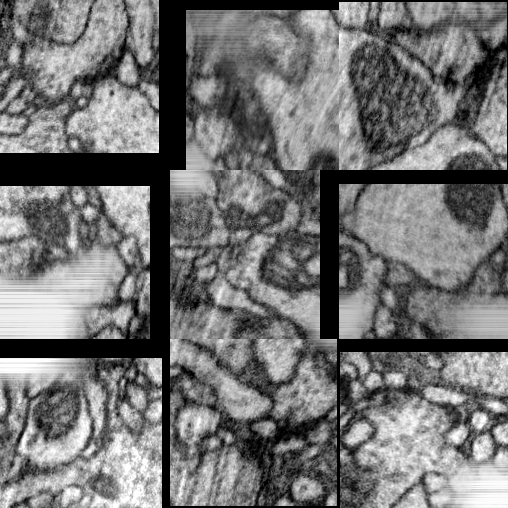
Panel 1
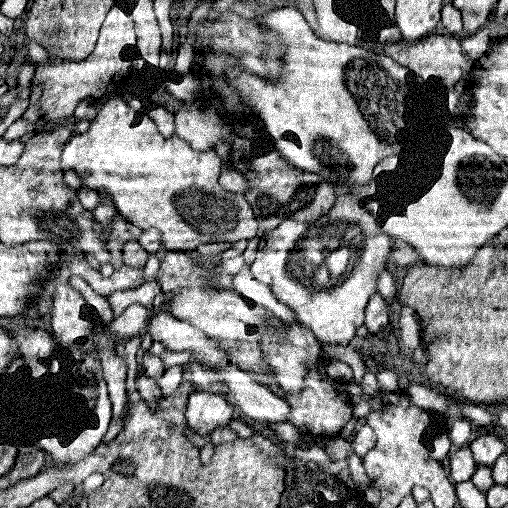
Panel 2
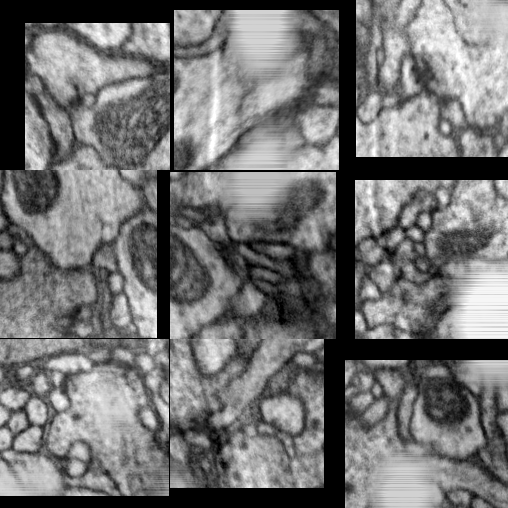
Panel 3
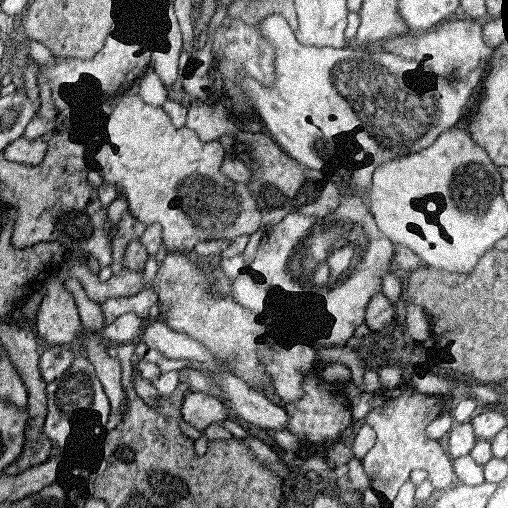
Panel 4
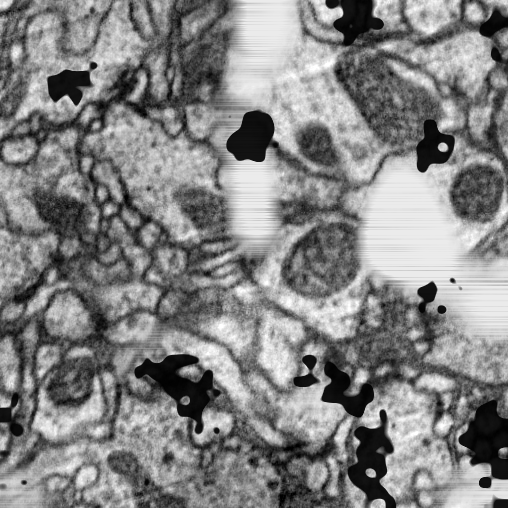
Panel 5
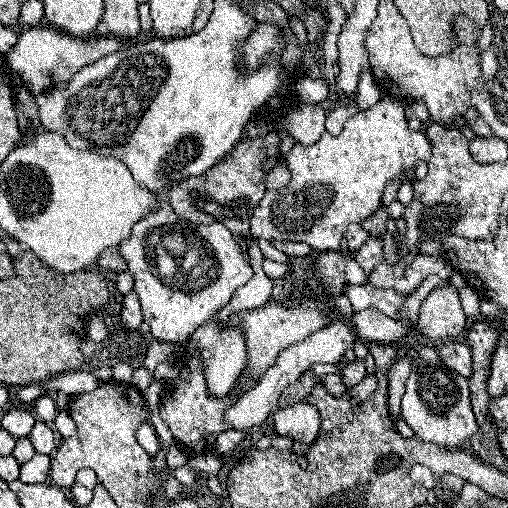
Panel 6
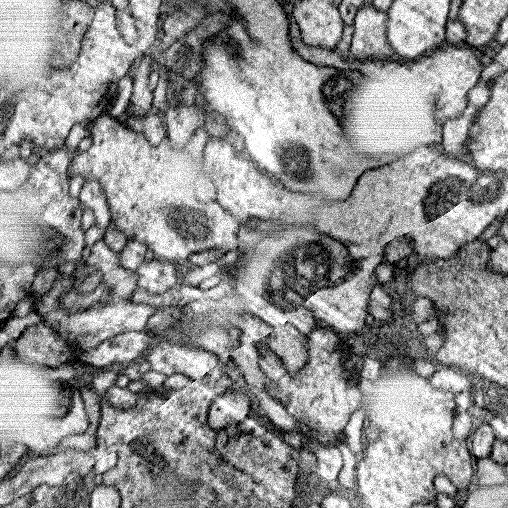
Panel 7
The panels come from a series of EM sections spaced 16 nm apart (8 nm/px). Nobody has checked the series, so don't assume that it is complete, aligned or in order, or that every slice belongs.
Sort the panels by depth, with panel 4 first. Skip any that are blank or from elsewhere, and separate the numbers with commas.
4, 2, 1, 6, 3, 5, 7

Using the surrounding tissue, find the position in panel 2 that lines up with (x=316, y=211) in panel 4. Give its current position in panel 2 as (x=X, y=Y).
(x=309, y=215)

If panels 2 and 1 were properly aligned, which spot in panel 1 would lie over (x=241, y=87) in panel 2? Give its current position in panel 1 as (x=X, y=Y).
(x=265, y=93)

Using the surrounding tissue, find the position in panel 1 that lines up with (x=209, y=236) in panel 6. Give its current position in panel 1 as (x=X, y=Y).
(x=267, y=244)

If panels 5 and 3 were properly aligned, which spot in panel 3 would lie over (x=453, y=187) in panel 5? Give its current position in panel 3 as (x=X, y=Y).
(x=58, y=177)

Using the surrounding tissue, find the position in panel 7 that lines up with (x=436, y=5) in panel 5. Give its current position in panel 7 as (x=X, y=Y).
(x=420, y=26)

